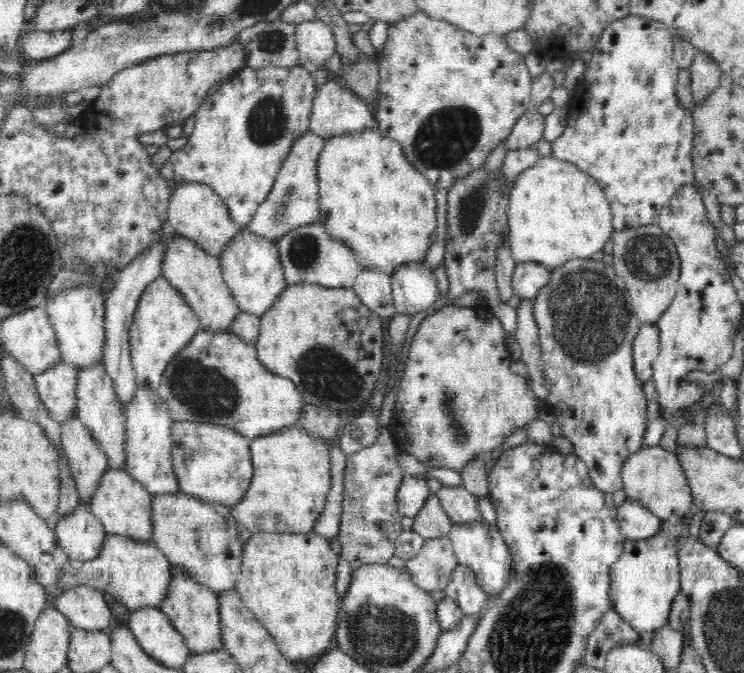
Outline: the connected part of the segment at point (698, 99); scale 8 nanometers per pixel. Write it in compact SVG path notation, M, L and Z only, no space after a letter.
M698 50L690 66L691 99L694 104L706 102L706 98L720 85L720 67L705 52Z

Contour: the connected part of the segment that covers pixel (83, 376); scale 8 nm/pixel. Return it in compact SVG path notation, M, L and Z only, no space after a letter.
M103 364L79 368L76 385L76 416L84 424L88 432L98 441L100 448L106 453L109 468L122 470L126 466L125 451L125 412L126 405L116 397L112 379L107 375Z

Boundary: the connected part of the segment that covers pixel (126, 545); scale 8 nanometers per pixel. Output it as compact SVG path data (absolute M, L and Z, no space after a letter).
M107 533L101 553L96 558L87 562L67 562L64 564L59 575L59 582L48 589L48 602L51 605L55 596L62 589L88 585L104 593L110 593L130 612L159 607L171 581L171 568L171 562L152 540L136 542L130 537Z

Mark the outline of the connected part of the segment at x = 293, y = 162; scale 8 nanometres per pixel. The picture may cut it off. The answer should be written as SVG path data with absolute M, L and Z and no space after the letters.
M308 130L292 143L291 152L282 163L276 176L274 186L262 206L256 210L246 230L269 241L278 240L289 230L310 223L320 222L319 216L319 182L317 177L317 160L326 139Z

